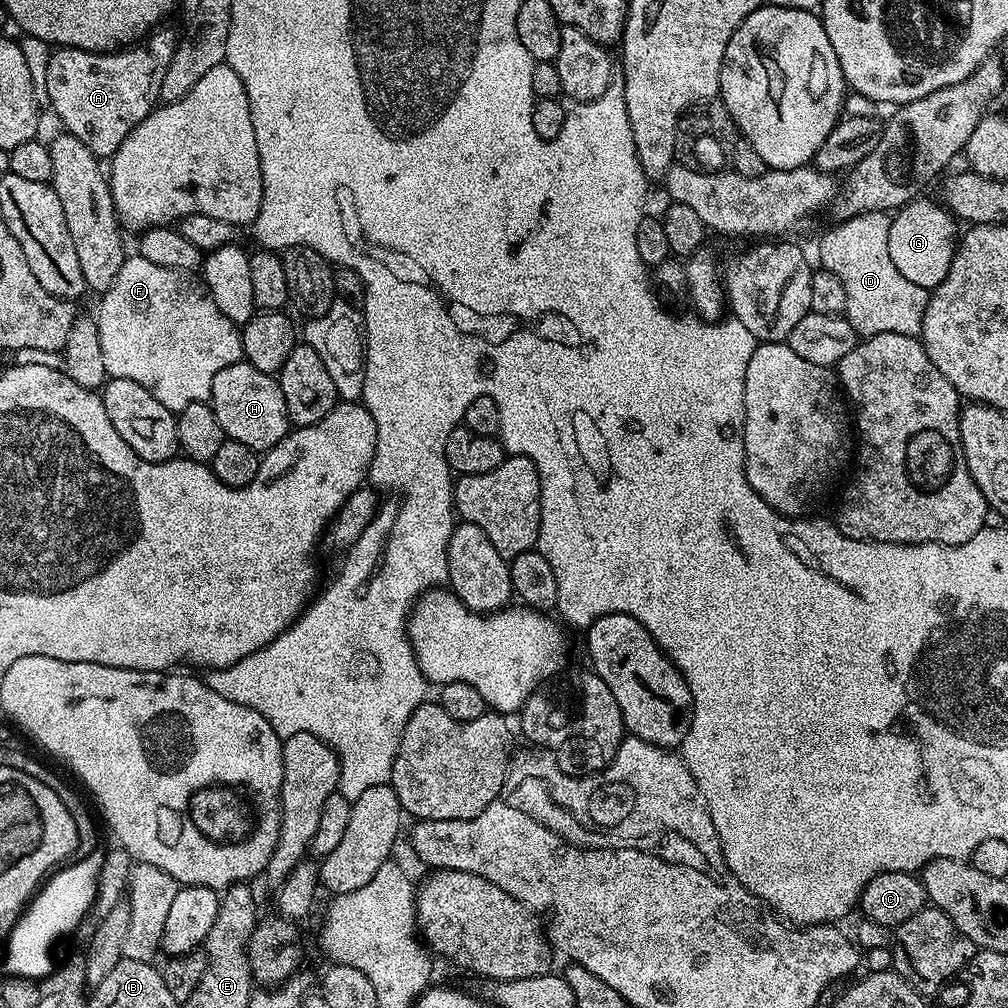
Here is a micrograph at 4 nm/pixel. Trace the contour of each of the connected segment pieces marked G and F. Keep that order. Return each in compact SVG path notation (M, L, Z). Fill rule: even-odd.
M913 198L891 217L890 262L902 274L902 278L929 290L937 288L950 270L952 255L958 243L957 221L943 203L935 199ZM936 203L936 204L935 204Z
M132 254L125 259L122 270L118 270L114 282L99 300L100 313L95 313L94 319L102 342L105 373L111 378L130 378L130 382L146 386L146 390L150 390L150 394L154 394L154 398L171 412L179 414L186 406L211 401L214 377L226 370L226 366L244 360L241 329L218 310L208 289L195 275L166 270L166 266L157 266L138 254Z

